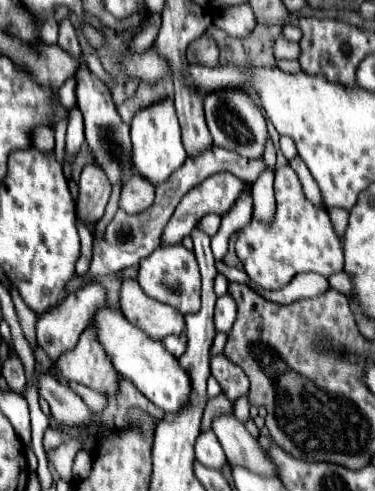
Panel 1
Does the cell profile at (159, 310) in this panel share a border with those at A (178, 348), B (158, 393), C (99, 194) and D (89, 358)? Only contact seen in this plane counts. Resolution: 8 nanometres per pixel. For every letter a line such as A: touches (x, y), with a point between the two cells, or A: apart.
A: touches (173, 334)
B: touches (139, 328)
C: apart
D: apart

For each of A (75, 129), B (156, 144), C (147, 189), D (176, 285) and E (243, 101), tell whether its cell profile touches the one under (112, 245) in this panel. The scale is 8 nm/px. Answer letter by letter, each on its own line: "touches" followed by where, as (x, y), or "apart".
A: apart
B: touches (172, 172)
C: touches (141, 211)
D: touches (149, 253)
E: touches (236, 152)

